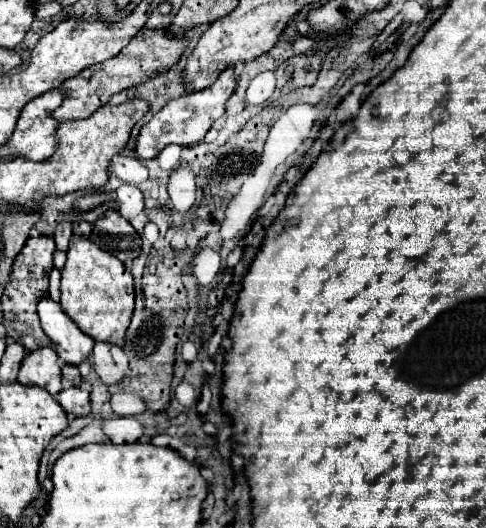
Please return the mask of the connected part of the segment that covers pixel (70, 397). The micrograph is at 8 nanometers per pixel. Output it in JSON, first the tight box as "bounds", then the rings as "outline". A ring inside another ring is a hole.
{"bounds":[57,387,91,415],"outline":[[[79,387],[63,389],[63,391],[57,395],[57,401],[59,401],[59,405],[61,405],[65,411],[75,411],[75,413],[79,413],[79,415],[89,415],[89,411],[91,411],[89,391],[79,389]]]}

